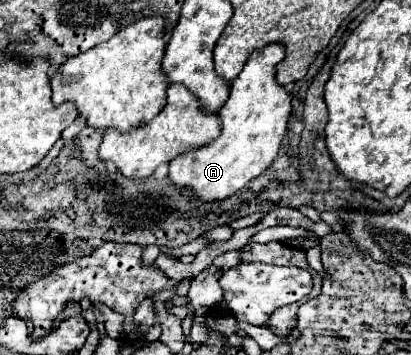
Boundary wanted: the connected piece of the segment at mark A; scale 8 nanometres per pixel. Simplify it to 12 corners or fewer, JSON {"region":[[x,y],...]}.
{"region":[[282,45],[256,49],[218,111],[222,135],[172,161],[194,205],[222,201],[276,159],[292,97]]}

